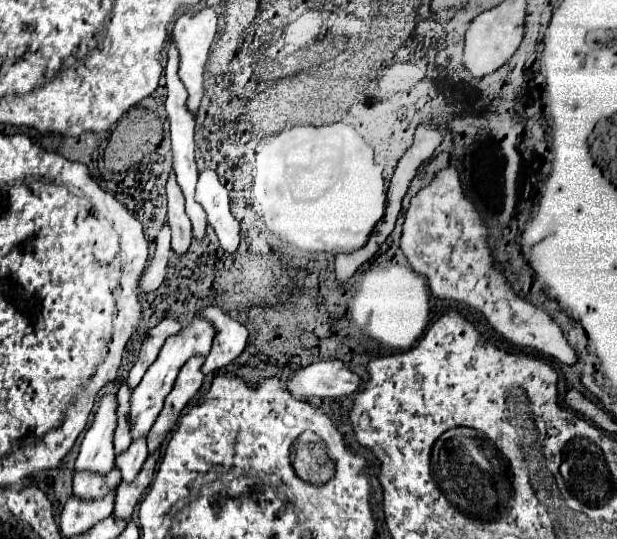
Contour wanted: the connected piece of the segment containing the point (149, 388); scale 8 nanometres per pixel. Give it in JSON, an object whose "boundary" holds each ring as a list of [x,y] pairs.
{"boundary":[[[192,319],[192,323],[188,327],[184,327],[178,335],[170,337],[158,359],[150,365],[150,369],[146,371],[144,379],[140,381],[140,385],[132,391],[132,397],[130,397],[130,419],[132,419],[132,441],[140,439],[140,437],[146,437],[152,423],[156,421],[158,413],[162,411],[162,403],[166,399],[166,395],[172,391],[172,385],[176,381],[176,375],[178,371],[182,369],[182,365],[190,359],[190,357],[196,357],[196,355],[202,355],[206,357],[210,353],[210,347],[212,347],[212,339],[214,339],[214,327],[208,323],[208,321],[202,321],[202,319]]]}

